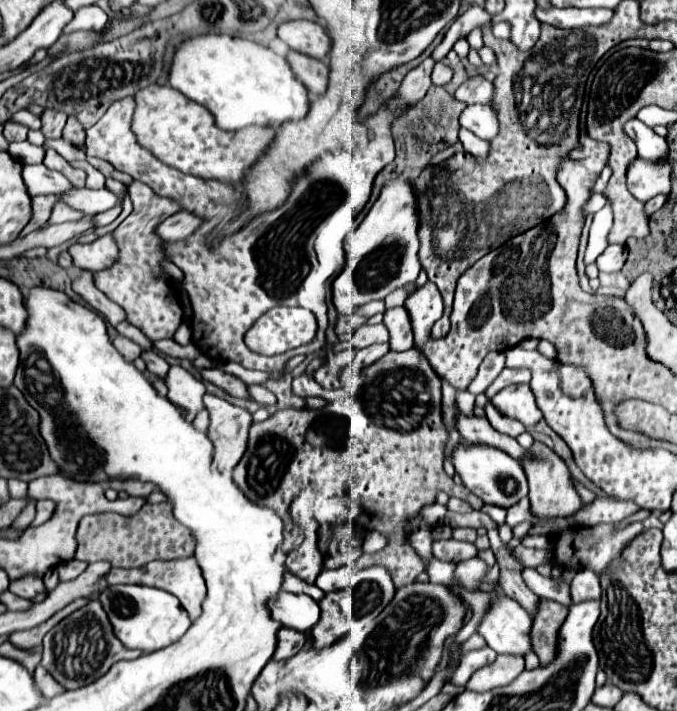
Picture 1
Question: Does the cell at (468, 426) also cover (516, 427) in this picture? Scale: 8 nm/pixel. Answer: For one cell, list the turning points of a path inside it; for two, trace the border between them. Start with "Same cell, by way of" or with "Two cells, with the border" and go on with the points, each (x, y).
Two cells, with the border (486, 417), (499, 433), (516, 438)

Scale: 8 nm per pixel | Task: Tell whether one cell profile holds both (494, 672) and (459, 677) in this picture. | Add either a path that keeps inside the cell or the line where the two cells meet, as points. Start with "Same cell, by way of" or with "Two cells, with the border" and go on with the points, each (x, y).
Two cells, with the border (465, 687), (473, 673), (482, 669), (485, 665), (493, 663), (498, 654)

